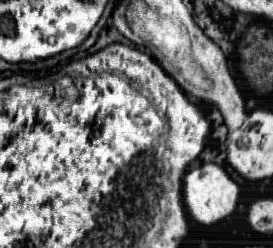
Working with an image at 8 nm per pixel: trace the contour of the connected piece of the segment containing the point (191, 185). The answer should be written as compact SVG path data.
M201 164L193 170L189 170L183 178L183 204L189 212L189 216L203 226L211 226L215 222L227 218L229 214L233 214L237 208L239 194L241 194L239 186L217 164Z

